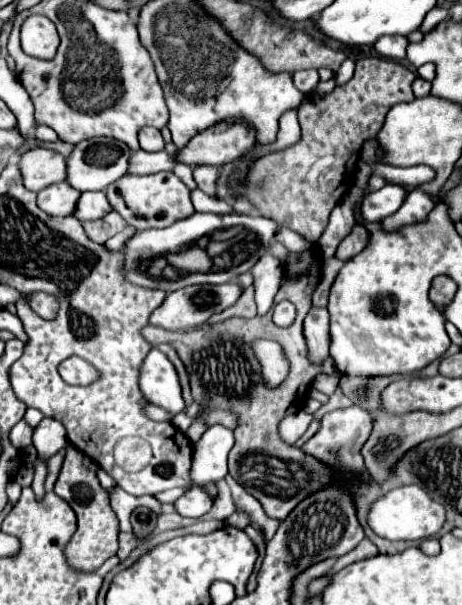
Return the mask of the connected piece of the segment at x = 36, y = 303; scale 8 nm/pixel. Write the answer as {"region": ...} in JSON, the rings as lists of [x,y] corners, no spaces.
{"region":[[[34,292],[28,296],[28,302],[34,312],[46,320],[52,320],[58,313],[58,301],[53,295]]]}

